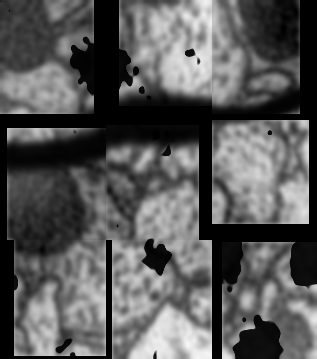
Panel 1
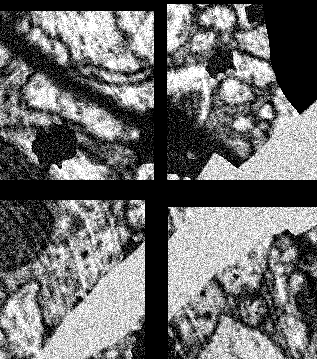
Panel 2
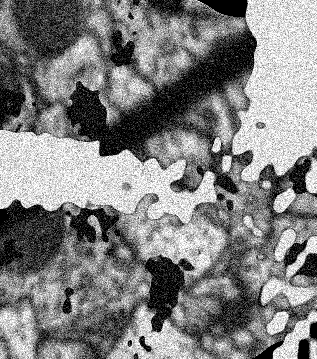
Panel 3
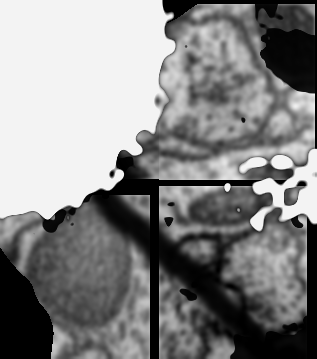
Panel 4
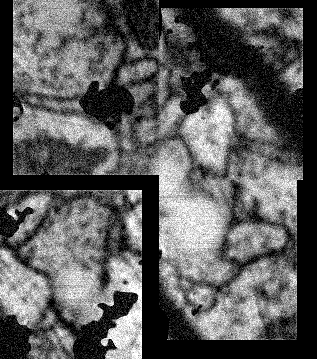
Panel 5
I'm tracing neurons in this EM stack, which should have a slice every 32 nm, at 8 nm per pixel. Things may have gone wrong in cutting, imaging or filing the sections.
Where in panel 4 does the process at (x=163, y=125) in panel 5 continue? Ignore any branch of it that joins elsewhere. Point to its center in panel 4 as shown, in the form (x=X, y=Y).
(x=59, y=340)

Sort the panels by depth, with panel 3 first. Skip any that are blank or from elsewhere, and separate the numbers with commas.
3, 5, 1, 2, 4

